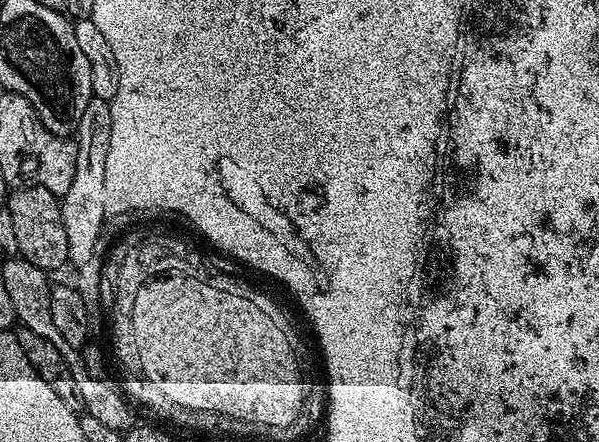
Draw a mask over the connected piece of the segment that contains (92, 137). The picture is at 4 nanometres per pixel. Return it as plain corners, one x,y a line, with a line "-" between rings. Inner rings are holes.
94,96
80,117
76,133
76,174
68,194
61,197
64,231
68,233
69,263
86,264
98,248
98,239
102,236
102,219
108,213
104,206
104,162
108,158
108,146
112,142
112,110
110,101

